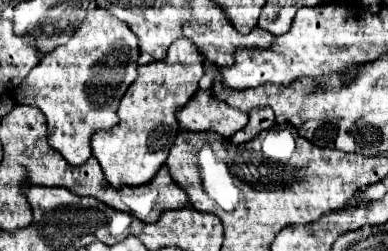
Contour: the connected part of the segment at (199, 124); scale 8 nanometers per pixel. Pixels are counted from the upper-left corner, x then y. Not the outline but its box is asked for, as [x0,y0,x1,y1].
[178,90,248,138]

